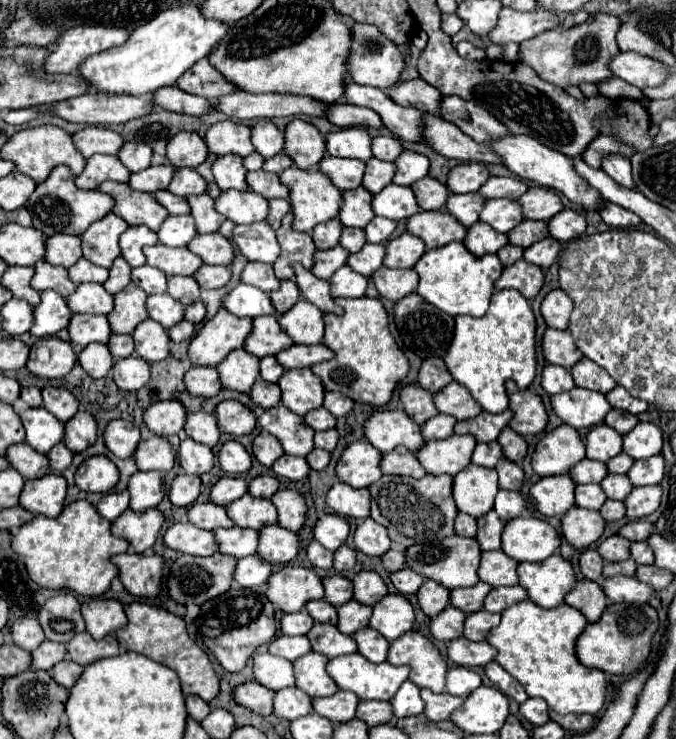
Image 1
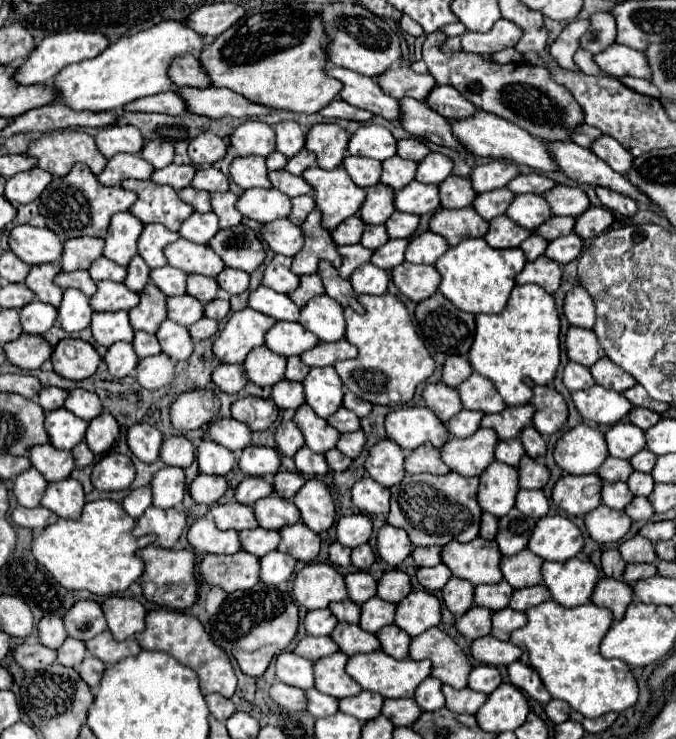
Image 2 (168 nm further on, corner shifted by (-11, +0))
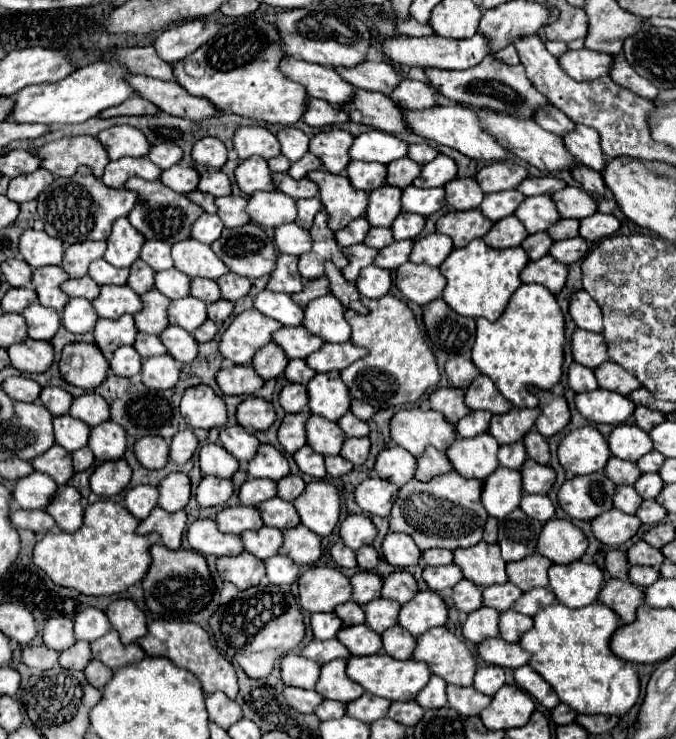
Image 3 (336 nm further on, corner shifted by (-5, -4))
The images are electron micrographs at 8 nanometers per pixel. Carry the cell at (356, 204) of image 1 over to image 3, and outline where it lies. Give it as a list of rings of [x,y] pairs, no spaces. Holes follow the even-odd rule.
[[[383,185],[369,193],[369,207],[365,217],[371,227],[391,227],[393,219],[401,213],[401,193],[403,189],[393,185]]]

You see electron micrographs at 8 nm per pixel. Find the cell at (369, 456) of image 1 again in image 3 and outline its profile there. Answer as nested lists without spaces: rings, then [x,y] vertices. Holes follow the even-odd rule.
[[[397,445],[383,449],[375,461],[375,475],[399,487],[415,477],[415,469],[417,469],[417,459],[409,451]]]

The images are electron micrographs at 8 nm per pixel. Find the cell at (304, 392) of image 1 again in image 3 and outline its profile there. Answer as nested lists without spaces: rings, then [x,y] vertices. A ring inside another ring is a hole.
[[[339,371],[317,373],[309,381],[307,391],[309,391],[309,409],[315,415],[321,415],[329,421],[341,419],[341,415],[345,415],[351,407],[349,389],[343,383]]]

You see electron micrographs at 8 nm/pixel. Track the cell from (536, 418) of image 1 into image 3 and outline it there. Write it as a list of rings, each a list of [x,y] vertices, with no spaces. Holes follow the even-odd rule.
[[[531,389],[539,397],[539,407],[541,407],[541,417],[537,419],[537,431],[543,437],[553,437],[559,433],[571,419],[569,405],[563,395],[555,395],[551,391],[543,389]]]

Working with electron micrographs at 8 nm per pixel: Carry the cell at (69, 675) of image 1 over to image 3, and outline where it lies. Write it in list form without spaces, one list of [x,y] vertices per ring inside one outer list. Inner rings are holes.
[[[93,659],[93,661],[85,667],[85,677],[87,677],[87,681],[89,681],[93,687],[103,689],[103,687],[109,683],[109,679],[113,677],[113,669],[109,669],[109,667],[105,667],[101,661]]]

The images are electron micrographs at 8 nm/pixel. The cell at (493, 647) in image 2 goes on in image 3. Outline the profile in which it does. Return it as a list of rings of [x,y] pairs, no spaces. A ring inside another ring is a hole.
[[[501,637],[485,639],[479,645],[479,655],[491,665],[509,667],[509,669],[517,669],[531,659],[531,655],[523,651],[519,643],[505,643],[505,639]]]

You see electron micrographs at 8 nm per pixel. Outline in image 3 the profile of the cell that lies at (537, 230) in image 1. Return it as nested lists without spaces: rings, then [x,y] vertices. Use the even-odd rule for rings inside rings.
[[[559,219],[553,227],[547,229],[547,233],[549,233],[555,241],[577,237],[577,235],[579,235],[579,221],[577,221],[577,219]]]

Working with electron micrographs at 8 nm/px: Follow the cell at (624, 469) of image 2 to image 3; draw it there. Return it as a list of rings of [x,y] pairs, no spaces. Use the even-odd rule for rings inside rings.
[[[611,457],[607,467],[605,467],[607,477],[615,483],[615,485],[633,485],[635,479],[641,475],[639,467],[631,461],[623,461],[617,457]]]

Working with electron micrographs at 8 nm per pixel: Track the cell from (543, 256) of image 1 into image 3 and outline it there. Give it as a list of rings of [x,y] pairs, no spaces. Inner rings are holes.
[[[573,237],[573,239],[565,239],[565,241],[555,241],[549,253],[557,261],[571,265],[571,263],[581,261],[587,255],[587,251],[589,251],[589,243],[583,237]]]

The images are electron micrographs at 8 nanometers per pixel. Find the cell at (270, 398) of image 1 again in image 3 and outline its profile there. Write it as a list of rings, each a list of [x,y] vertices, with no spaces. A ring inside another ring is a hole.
[[[287,383],[281,391],[279,401],[287,413],[301,413],[307,409],[307,387],[297,383]]]

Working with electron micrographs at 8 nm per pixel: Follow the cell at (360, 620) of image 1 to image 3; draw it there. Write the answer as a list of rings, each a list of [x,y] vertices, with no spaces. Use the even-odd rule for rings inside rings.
[[[375,599],[373,603],[367,603],[363,609],[367,615],[365,623],[375,633],[383,633],[391,625],[397,625],[397,615],[399,615],[401,605],[397,601],[391,601],[391,599]]]

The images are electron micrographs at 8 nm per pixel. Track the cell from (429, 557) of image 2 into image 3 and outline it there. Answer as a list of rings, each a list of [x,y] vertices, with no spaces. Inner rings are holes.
[[[429,549],[423,553],[423,563],[427,563],[427,565],[449,565],[449,563],[453,563],[453,551]]]

